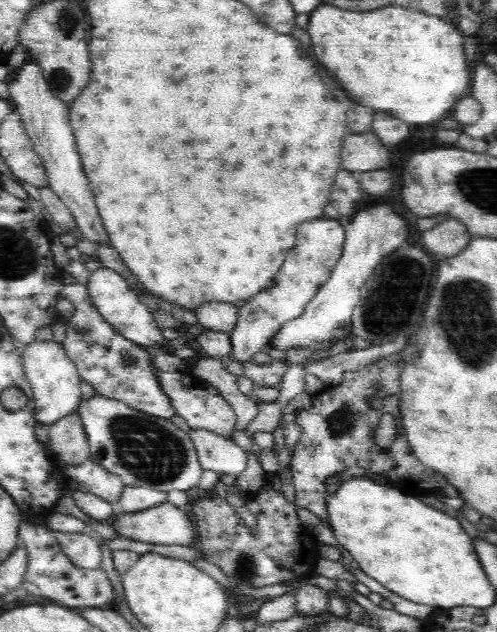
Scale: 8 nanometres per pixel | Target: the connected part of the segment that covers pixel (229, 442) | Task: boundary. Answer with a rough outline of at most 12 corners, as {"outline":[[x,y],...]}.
{"outline":[[190,428],[203,470],[236,476],[248,453],[230,436]]}

